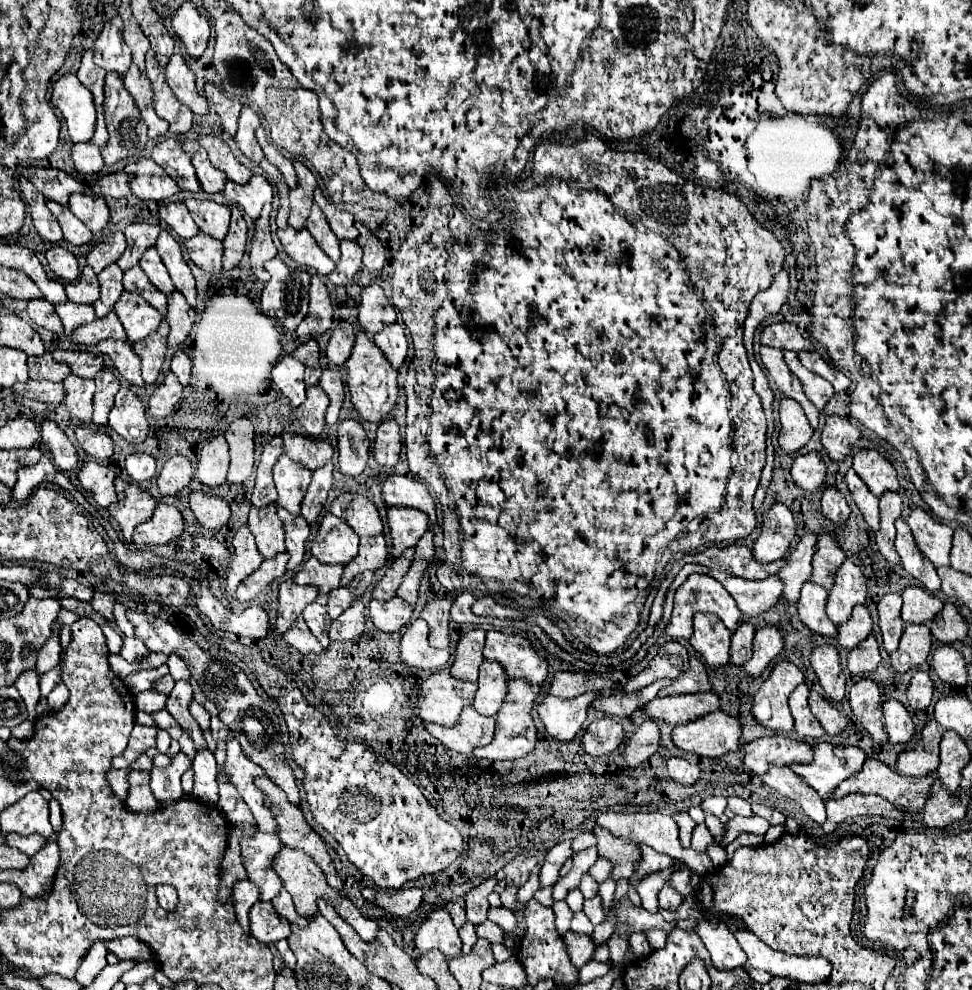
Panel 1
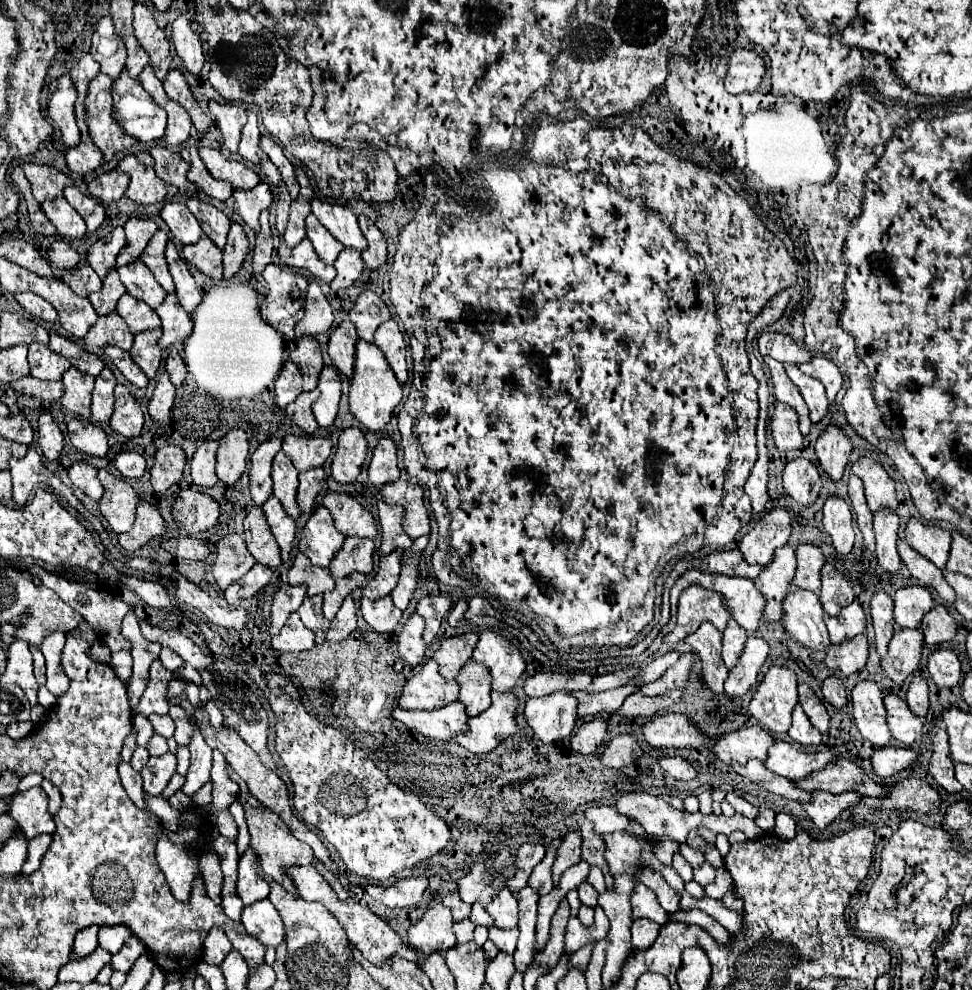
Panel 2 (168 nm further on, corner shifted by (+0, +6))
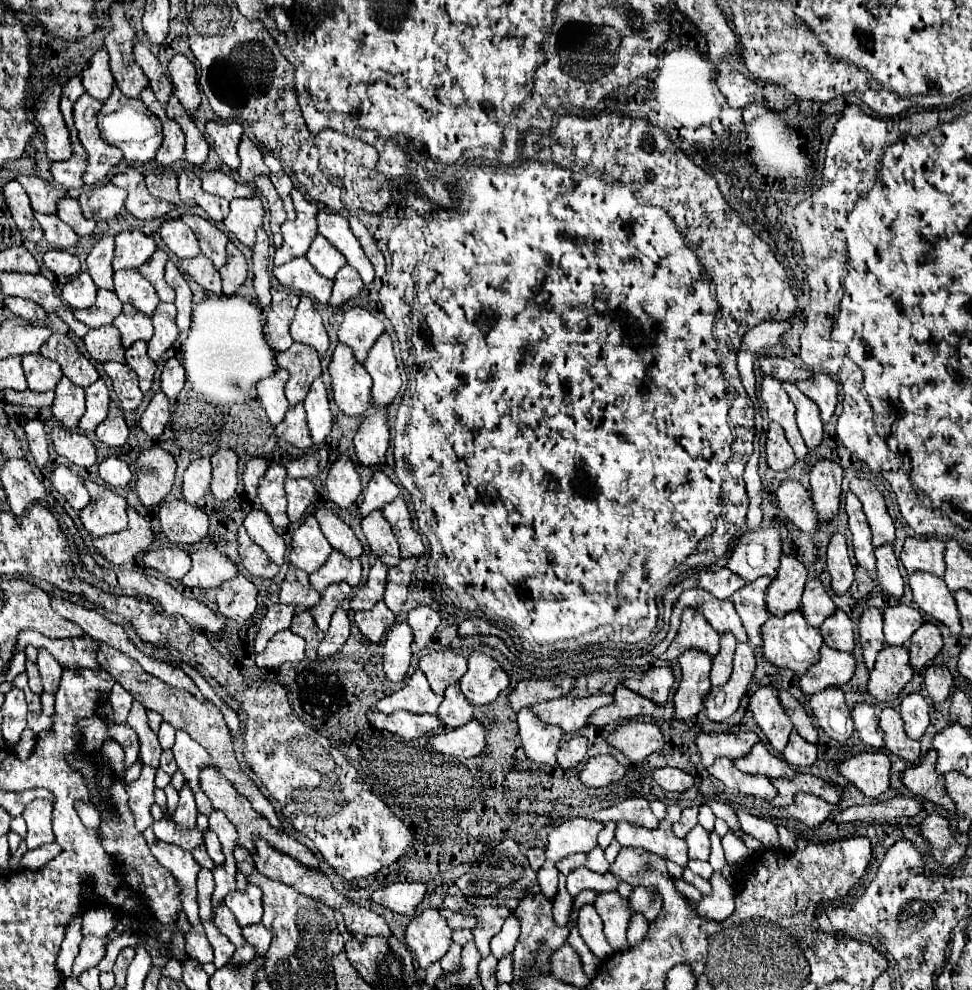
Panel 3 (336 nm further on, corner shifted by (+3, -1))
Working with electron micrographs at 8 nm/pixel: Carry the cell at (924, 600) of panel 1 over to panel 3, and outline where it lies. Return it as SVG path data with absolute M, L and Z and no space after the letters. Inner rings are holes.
M907 604L889 606L883 614L883 620L885 620L883 624L885 642L889 646L905 646L913 632L923 624L921 614Z

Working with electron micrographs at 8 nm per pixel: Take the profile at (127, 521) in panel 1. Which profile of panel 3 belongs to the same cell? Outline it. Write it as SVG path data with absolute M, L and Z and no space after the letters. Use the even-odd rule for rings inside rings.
M85 480L91 502L79 512L83 528L91 536L107 536L127 528L127 502L107 486Z

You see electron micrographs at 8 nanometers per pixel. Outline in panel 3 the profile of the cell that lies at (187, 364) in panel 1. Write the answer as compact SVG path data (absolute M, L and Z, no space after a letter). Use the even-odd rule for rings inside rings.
M171 356L161 372L161 390L167 394L167 398L177 398L177 394L183 390L183 384L185 384L185 368L175 356Z

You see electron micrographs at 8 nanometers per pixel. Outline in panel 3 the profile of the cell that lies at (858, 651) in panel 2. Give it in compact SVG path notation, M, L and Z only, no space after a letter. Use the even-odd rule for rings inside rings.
M821 646L819 662L809 666L809 670L799 678L799 688L805 696L813 696L829 686L843 686L851 680L855 672L855 660L847 652L831 650Z

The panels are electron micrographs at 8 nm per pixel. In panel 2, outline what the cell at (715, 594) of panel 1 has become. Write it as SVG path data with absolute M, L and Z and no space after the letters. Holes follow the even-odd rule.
M690 585L682 591L678 603L678 623L666 635L670 645L676 645L686 635L694 633L702 621L710 621L718 631L724 631L730 613L726 609L726 599L712 589L702 585Z

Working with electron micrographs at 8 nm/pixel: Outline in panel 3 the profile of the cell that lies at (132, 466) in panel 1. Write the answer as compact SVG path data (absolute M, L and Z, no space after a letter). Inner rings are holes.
M111 456L111 458L105 458L99 464L99 476L109 486L125 488L129 484L129 480L131 480L131 470L129 470L129 466L123 460Z

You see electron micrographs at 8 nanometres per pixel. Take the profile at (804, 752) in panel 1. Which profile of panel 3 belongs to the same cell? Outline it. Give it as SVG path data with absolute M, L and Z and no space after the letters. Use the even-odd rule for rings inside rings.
M739 732L739 734L699 734L695 744L697 750L701 754L701 762L703 766L711 766L711 762L715 762L715 758L729 758L735 760L743 754L747 754L747 750L751 750L751 746L757 742L757 734L755 732Z

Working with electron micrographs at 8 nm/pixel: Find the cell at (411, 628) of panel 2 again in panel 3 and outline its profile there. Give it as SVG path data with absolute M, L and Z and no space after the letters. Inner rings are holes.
M401 622L385 634L383 670L391 682L401 682L411 664L411 628Z

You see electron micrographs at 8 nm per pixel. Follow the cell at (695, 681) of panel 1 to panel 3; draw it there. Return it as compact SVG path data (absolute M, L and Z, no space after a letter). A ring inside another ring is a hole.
M653 668L649 672L643 674L641 680L623 680L623 686L627 686L629 690L641 694L643 698L663 706L669 698L669 690L675 682L675 676L673 676L673 670L671 668Z

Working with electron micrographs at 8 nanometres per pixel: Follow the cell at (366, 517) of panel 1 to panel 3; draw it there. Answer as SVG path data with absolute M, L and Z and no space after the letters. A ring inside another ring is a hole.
M319 508L319 510L315 510L315 518L317 518L325 538L333 546L333 550L343 552L347 558L361 556L361 552L363 552L361 542L355 538L353 530L335 512L331 512L327 508Z

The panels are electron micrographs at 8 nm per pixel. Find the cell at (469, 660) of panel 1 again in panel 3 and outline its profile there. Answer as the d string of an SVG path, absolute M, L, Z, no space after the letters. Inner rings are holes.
M453 650L449 652L427 652L419 660L419 668L427 676L431 690L435 694L443 694L449 684L455 684L467 668L467 658Z

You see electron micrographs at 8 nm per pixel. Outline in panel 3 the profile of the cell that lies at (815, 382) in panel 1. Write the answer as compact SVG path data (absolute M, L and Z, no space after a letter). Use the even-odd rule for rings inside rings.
M785 382L783 388L785 388L785 392L789 394L789 398L793 400L795 408L797 408L797 412L795 412L797 426L801 430L801 436L803 436L807 448L815 450L823 440L823 422L819 418L817 406L809 398L803 398L803 394L799 394L799 388L795 384Z

